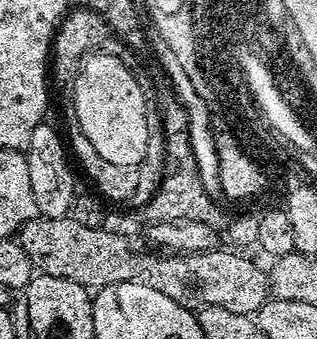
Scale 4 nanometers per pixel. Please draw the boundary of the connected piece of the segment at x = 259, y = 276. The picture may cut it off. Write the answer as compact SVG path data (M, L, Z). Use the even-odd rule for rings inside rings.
M38 216L31 219L19 231L19 241L23 252L31 259L34 267L47 276L59 276L67 280L75 280L75 284L86 288L100 288L119 284L120 282L142 282L147 288L155 288L155 292L163 292L163 296L171 296L175 304L186 306L188 310L198 311L205 306L227 308L227 312L256 315L260 306L270 297L269 280L266 271L256 266L249 258L241 254L232 254L229 250L214 248L200 250L194 254L180 252L152 252L136 250L121 234L110 228L92 230L87 224L79 224L72 216L51 219Z

